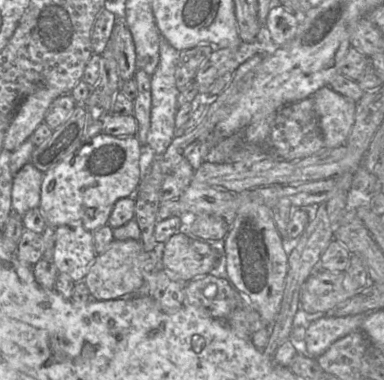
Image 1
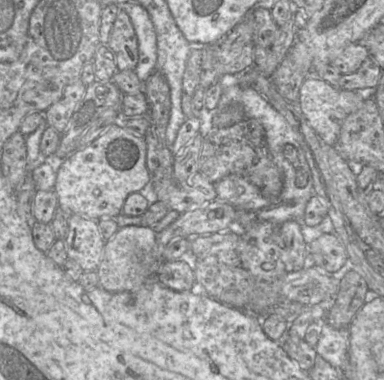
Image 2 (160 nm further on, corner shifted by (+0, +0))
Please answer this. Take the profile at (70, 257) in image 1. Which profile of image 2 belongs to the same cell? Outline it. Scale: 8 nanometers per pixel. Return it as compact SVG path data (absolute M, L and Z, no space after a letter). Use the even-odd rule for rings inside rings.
M71 215L64 241L68 259L75 261L84 272L96 271L106 243L96 220Z

